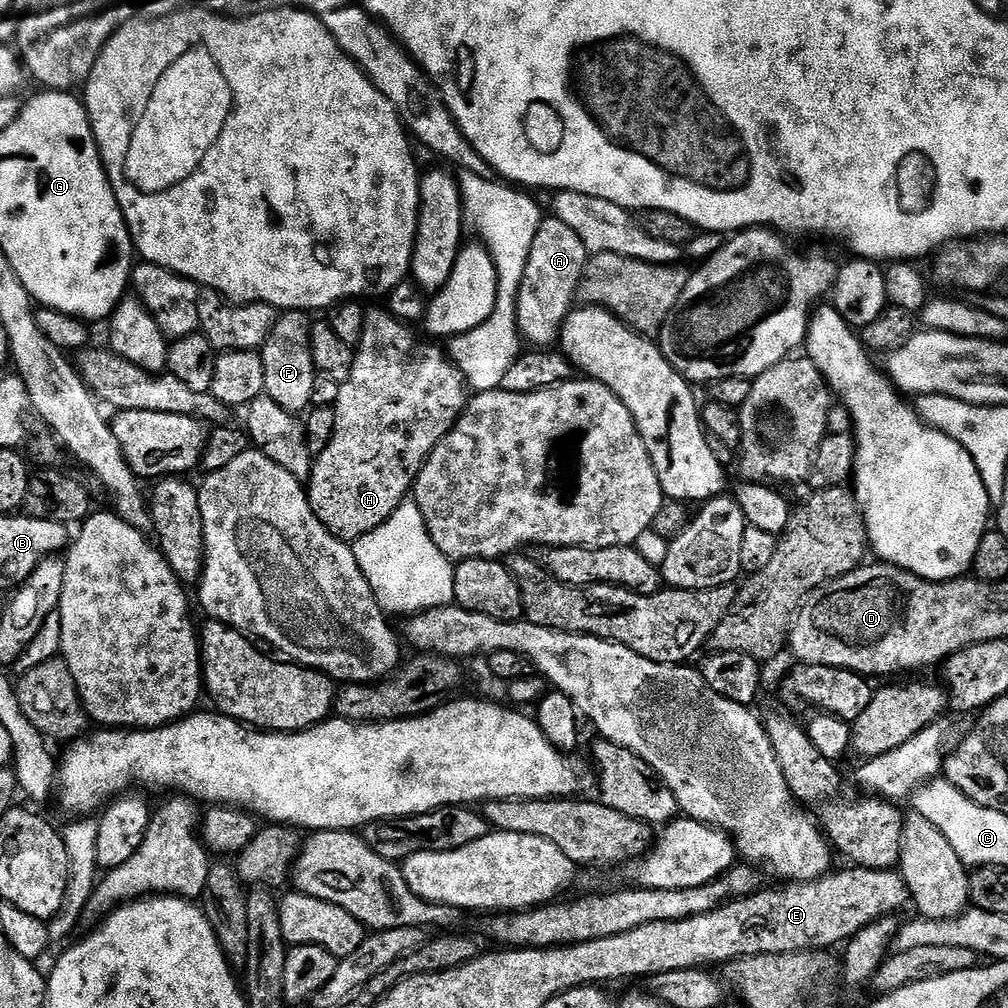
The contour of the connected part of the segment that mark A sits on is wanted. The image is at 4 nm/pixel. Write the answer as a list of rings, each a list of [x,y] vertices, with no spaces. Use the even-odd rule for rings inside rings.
[[[555,214],[549,215],[549,220],[548,217],[541,219],[516,299],[516,330],[525,345],[544,350],[559,341],[560,327],[574,307],[578,282],[589,255],[582,238],[578,238],[566,222],[559,220]]]

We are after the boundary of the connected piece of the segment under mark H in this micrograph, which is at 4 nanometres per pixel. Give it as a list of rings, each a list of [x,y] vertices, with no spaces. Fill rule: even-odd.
[[[369,307],[365,311],[362,338],[352,357],[352,369],[348,377],[339,385],[340,393],[336,396],[336,404],[334,403],[336,421],[334,422],[333,436],[330,438],[326,450],[320,456],[315,457],[312,476],[306,481],[308,501],[315,516],[320,519],[322,526],[326,526],[326,530],[330,530],[330,534],[334,534],[339,540],[345,542],[357,540],[362,534],[370,534],[370,530],[382,526],[382,522],[386,522],[386,518],[390,518],[390,514],[394,514],[394,510],[398,510],[398,506],[413,491],[420,467],[428,459],[429,454],[436,449],[441,438],[464,415],[464,406],[470,399],[469,389],[464,383],[464,375],[460,372],[460,367],[452,361],[451,355],[445,349],[443,352],[442,349],[435,348],[432,344],[419,344],[415,334],[408,328],[411,327],[405,321],[399,320],[397,316],[393,316],[387,307]]]

